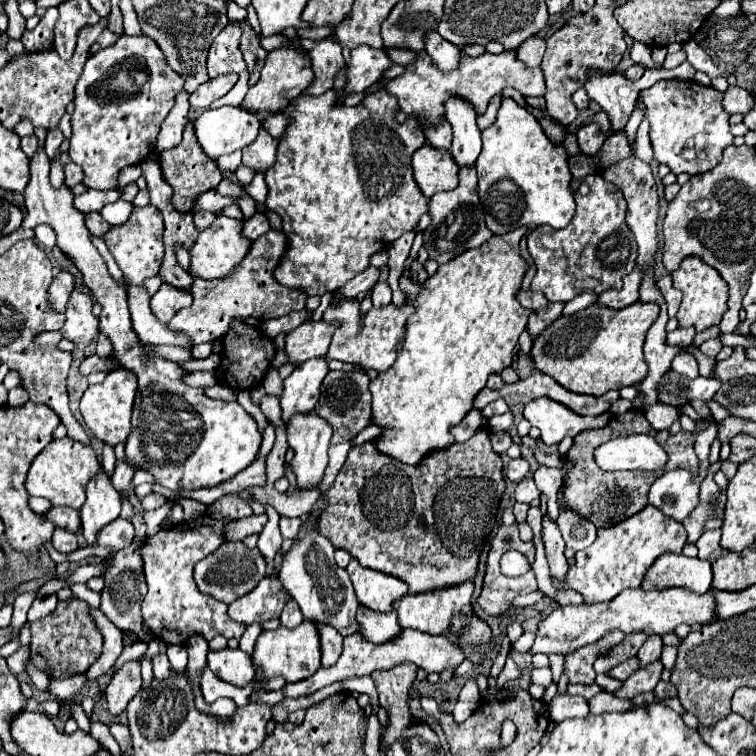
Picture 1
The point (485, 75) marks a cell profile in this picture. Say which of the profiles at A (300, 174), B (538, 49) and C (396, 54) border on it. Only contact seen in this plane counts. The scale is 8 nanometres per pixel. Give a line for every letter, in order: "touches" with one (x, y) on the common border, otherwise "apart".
A: touches (396, 112)
B: touches (524, 63)
C: touches (414, 59)

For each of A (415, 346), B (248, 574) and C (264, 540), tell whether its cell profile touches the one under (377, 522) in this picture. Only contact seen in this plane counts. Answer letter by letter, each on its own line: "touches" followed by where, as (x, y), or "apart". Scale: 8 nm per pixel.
A: touches (403, 462)
B: apart
C: apart

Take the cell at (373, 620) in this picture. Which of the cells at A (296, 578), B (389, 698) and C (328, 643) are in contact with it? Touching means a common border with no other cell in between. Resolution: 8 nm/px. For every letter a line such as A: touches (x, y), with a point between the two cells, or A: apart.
A: touches (357, 620)
B: apart
C: apart

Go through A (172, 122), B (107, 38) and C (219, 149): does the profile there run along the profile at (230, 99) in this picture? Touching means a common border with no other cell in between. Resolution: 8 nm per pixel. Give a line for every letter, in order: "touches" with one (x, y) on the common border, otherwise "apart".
A: apart
B: apart
C: touches (223, 106)

